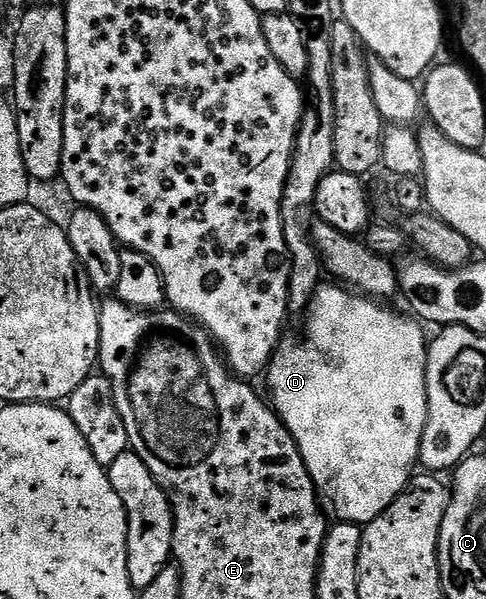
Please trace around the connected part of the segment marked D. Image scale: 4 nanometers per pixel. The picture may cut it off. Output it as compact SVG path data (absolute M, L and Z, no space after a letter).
M319 285L305 311L306 338L283 337L264 381L270 385L272 409L296 440L319 499L334 509L337 521L365 524L376 520L401 496L419 465L420 440L426 427L428 334L426 338L413 317L393 314L382 307L385 305L341 285L326 285Z

